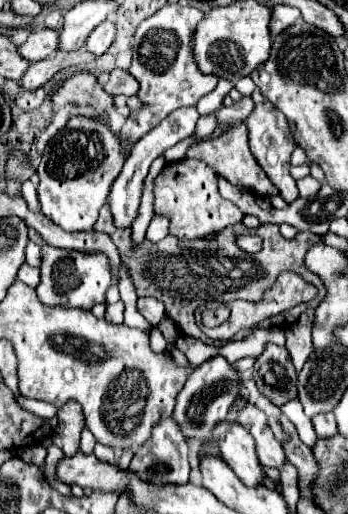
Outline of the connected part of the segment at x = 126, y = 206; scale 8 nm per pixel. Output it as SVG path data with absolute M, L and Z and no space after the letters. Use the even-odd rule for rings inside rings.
M187 106L187 108L179 108L175 112L171 112L171 116L167 116L159 126L155 126L151 132L147 132L131 150L131 156L125 160L121 174L115 178L113 186L111 186L111 194L109 194L109 202L111 202L111 212L113 212L113 220L119 228L129 228L131 222L137 216L139 210L139 200L141 200L141 190L143 190L143 180L149 172L151 162L161 156L161 152L165 152L167 148L175 146L177 142L181 142L183 138L189 138L195 130L197 124L197 108L195 106Z

